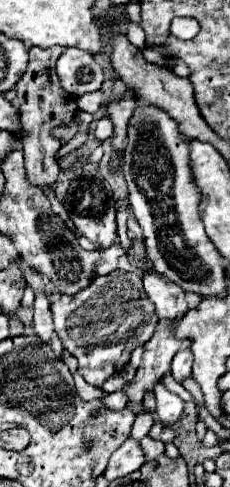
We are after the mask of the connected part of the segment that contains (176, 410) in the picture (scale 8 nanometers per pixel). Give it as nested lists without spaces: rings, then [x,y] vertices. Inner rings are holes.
[[[161,383],[155,385],[153,389],[155,393],[155,399],[157,399],[157,419],[163,423],[163,425],[173,425],[181,413],[183,413],[183,399],[171,391],[167,391]]]

